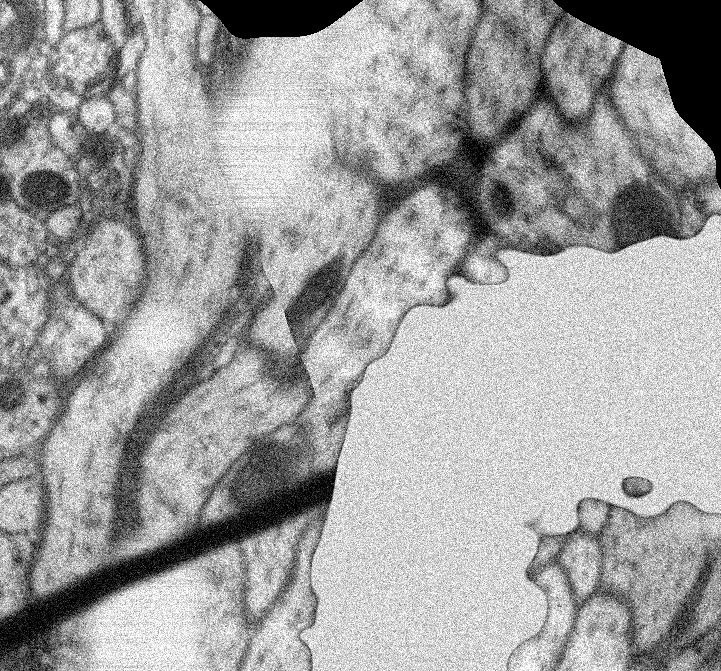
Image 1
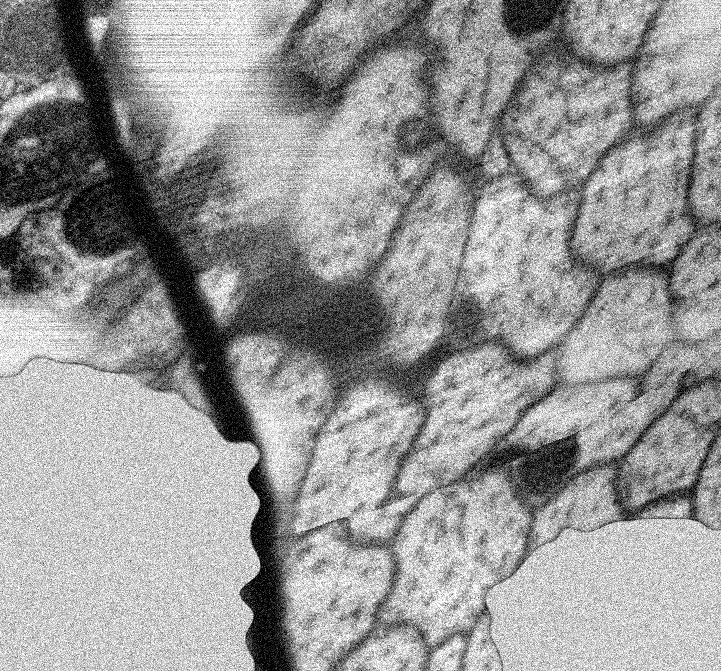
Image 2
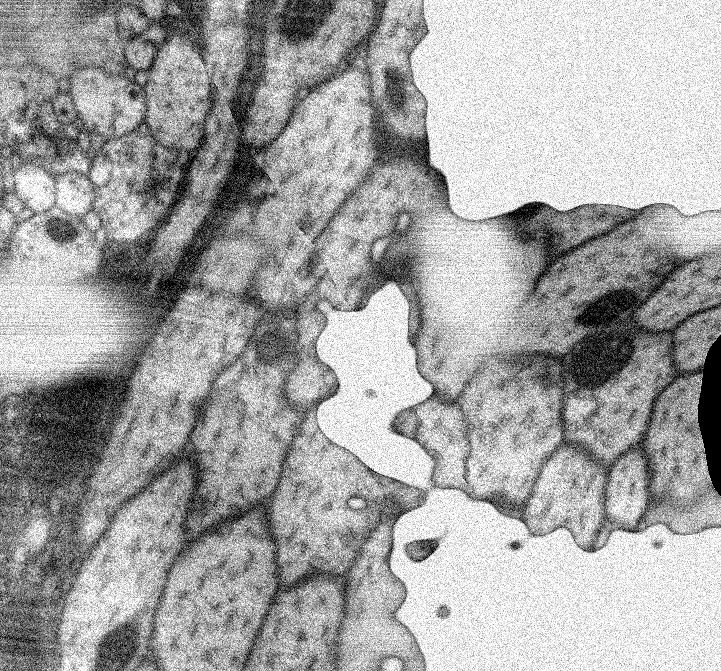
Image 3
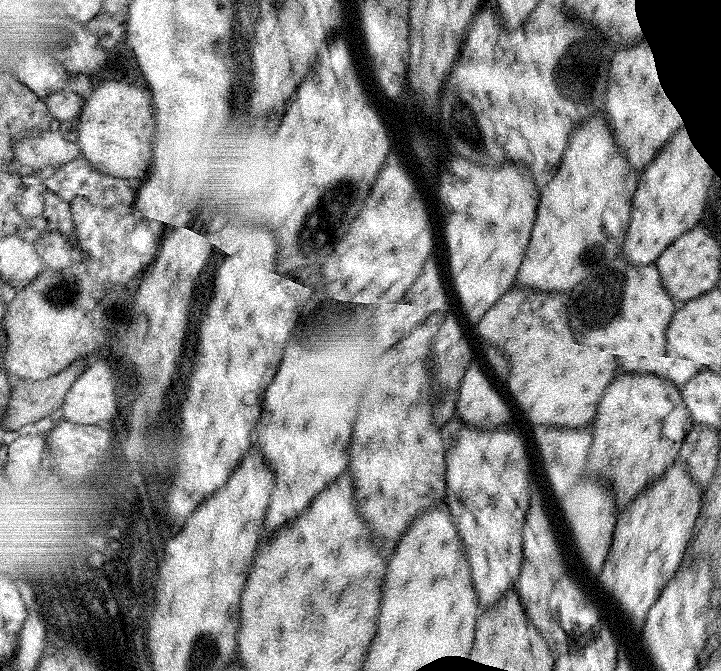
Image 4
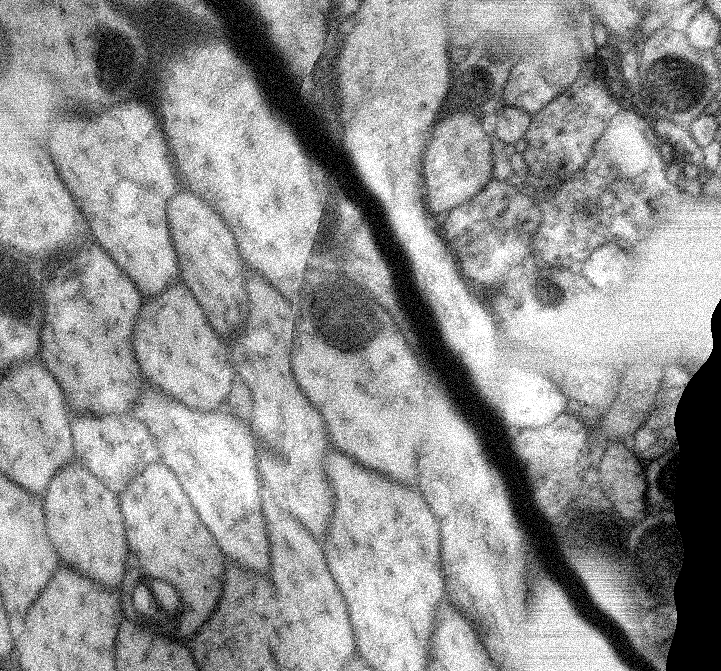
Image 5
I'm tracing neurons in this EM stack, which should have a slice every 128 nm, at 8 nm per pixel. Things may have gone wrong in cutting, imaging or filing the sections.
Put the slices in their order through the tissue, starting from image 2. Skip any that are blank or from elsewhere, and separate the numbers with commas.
2, 3, 4, 5, 1

